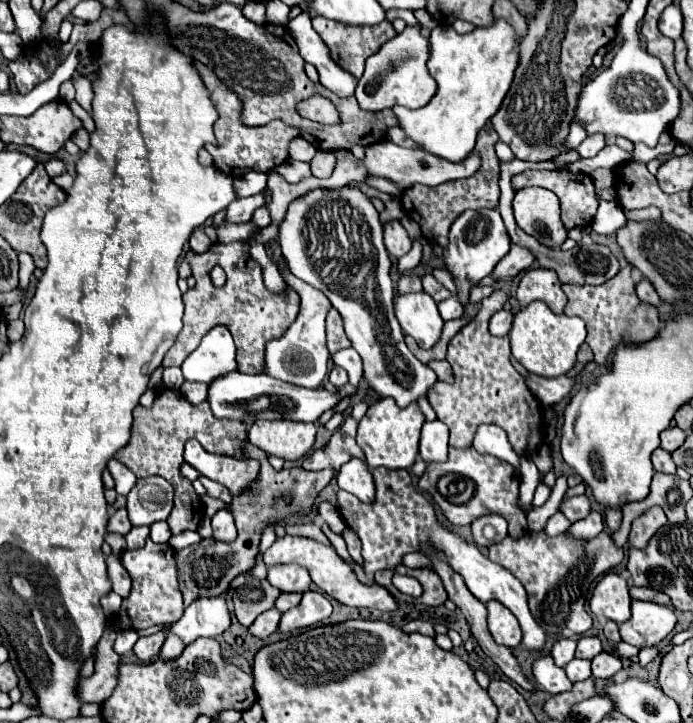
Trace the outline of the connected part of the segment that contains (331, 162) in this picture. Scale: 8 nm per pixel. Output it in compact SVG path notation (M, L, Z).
M318 151L316 157L310 161L310 169L312 169L314 177L330 177L334 171L334 165L336 165L334 155L324 153L324 151Z

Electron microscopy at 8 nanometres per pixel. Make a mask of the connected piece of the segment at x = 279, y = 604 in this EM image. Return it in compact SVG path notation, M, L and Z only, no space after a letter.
M282 593L278 599L276 599L276 609L280 609L282 613L296 607L302 599L302 593Z

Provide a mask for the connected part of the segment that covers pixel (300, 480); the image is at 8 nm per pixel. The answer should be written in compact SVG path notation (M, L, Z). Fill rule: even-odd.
M250 443L244 445L244 451L248 457L254 457L260 461L260 473L256 481L252 481L246 489L242 489L236 499L232 501L230 509L232 513L240 513L238 521L238 537L232 543L222 543L216 539L204 539L196 545L190 545L186 549L178 549L174 553L176 567L178 567L178 583L184 595L184 605L188 607L198 597L214 597L228 589L230 581L242 573L248 573L256 565L256 557L260 553L260 537L262 531L278 517L278 521L284 521L290 517L290 513L299 516L308 516L312 513L314 497L334 479L336 469L328 467L324 471L304 471L304 469L282 469L274 471L272 465L266 461L266 453L262 449L252 447ZM284 495L292 495L292 503L284 503Z

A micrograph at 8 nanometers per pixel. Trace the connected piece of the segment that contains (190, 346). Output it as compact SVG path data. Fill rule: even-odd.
M244 241L234 243L214 243L208 253L196 255L188 251L186 261L192 265L192 273L196 285L184 293L184 327L172 345L172 349L164 357L163 367L182 365L182 361L200 345L202 337L214 329L216 325L224 325L236 343L238 349L238 365L242 373L260 373L264 369L264 345L272 341L272 337L280 337L288 325L296 319L300 311L300 297L294 289L286 289L282 293L272 293L266 289L262 281L262 267L250 255L250 247ZM214 265L220 265L228 281L224 287L214 287L210 281L210 271Z

